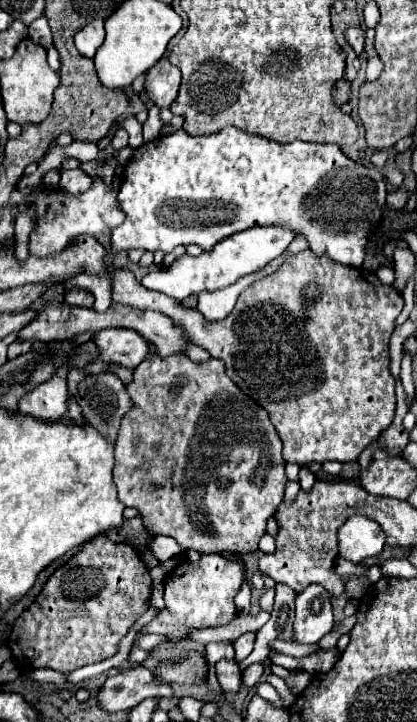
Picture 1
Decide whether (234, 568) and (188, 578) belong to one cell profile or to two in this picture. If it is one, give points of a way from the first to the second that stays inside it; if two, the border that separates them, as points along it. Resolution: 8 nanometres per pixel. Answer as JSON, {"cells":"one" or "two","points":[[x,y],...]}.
{"cells":"one","points":[[193,580]]}

